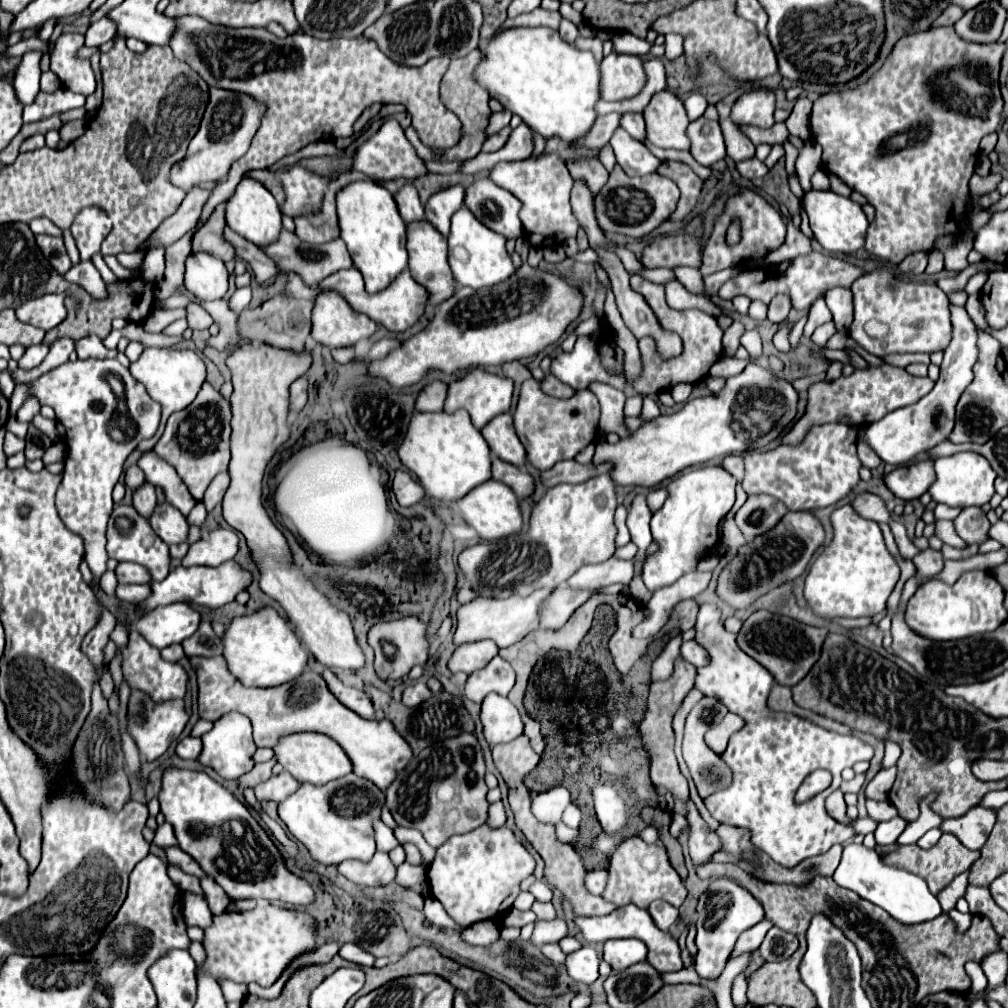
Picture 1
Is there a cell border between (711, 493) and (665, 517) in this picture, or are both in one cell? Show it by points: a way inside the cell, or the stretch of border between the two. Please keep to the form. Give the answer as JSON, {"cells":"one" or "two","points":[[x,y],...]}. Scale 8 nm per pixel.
{"cells":"one","points":[[687,509]]}

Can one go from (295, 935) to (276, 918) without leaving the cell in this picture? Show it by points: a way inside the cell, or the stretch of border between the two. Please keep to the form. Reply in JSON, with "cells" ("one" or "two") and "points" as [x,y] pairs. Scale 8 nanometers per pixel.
{"cells":"one","points":[[286,926]]}

